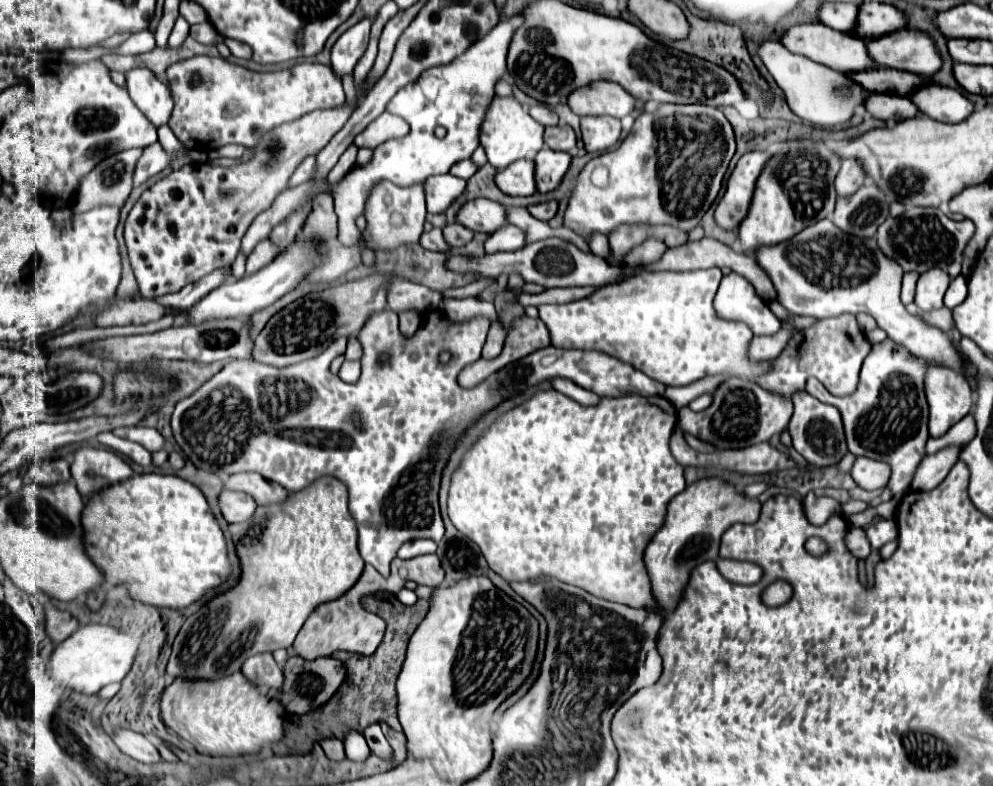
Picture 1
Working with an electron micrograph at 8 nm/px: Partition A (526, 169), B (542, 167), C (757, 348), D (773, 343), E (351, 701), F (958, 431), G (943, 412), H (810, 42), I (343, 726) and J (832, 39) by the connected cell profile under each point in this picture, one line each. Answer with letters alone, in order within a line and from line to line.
A
B
C D
E I
F
G
H J

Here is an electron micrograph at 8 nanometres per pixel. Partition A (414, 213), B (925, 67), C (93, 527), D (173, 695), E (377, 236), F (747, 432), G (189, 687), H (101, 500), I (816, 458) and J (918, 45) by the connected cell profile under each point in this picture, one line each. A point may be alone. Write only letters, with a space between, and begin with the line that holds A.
A E
B J
C H
D G
F
I

